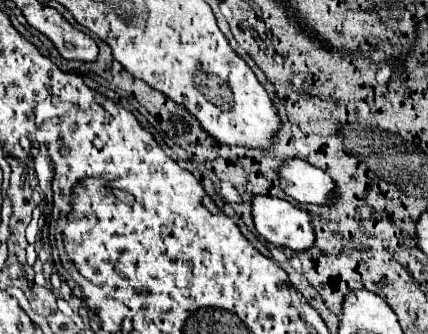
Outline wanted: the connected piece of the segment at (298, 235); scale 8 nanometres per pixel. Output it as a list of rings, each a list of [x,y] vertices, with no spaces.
[[[255,195],[251,199],[251,209],[255,229],[269,243],[295,251],[313,245],[313,227],[307,211],[271,195]]]

